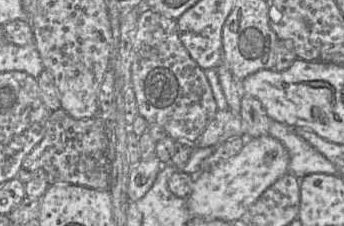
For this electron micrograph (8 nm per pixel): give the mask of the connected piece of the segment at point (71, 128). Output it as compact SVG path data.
M64 109L52 111L43 139L25 157L17 177L27 183L38 170L44 170L50 185L70 183L93 189L109 190L111 161L107 128L101 115L76 119Z

